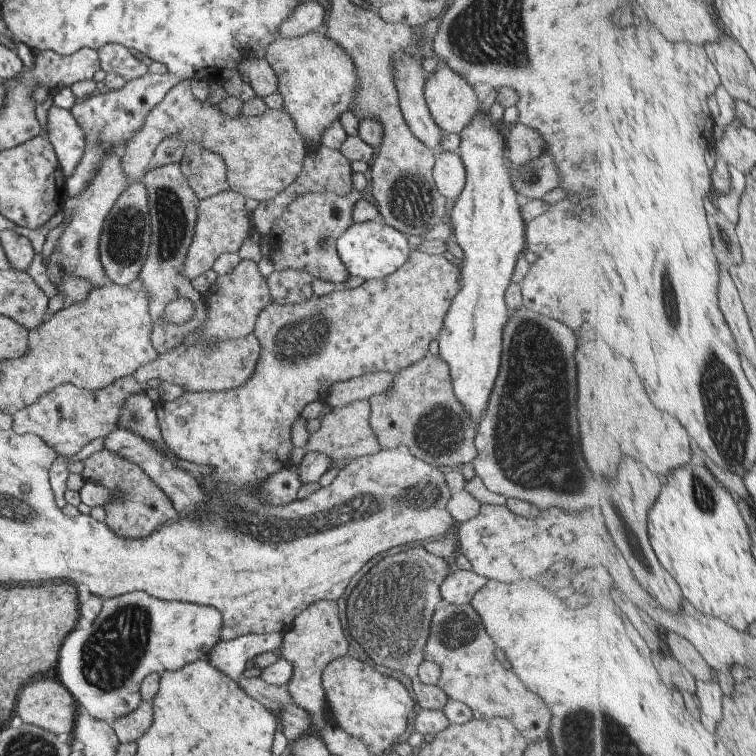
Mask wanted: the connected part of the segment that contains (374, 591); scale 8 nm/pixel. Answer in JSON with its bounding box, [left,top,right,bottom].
[346,546,450,711]

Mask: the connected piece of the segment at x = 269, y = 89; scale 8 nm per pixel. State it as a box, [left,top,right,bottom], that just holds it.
[242,57,278,99]

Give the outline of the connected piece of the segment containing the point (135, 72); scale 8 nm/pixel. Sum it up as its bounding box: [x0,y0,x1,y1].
[96,43,148,81]

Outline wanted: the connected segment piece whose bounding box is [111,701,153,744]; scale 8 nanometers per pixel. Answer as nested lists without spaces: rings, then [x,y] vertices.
[[[142,701],[136,710],[115,720],[111,727],[121,744],[128,744],[140,738],[150,728],[152,721],[152,705]]]

